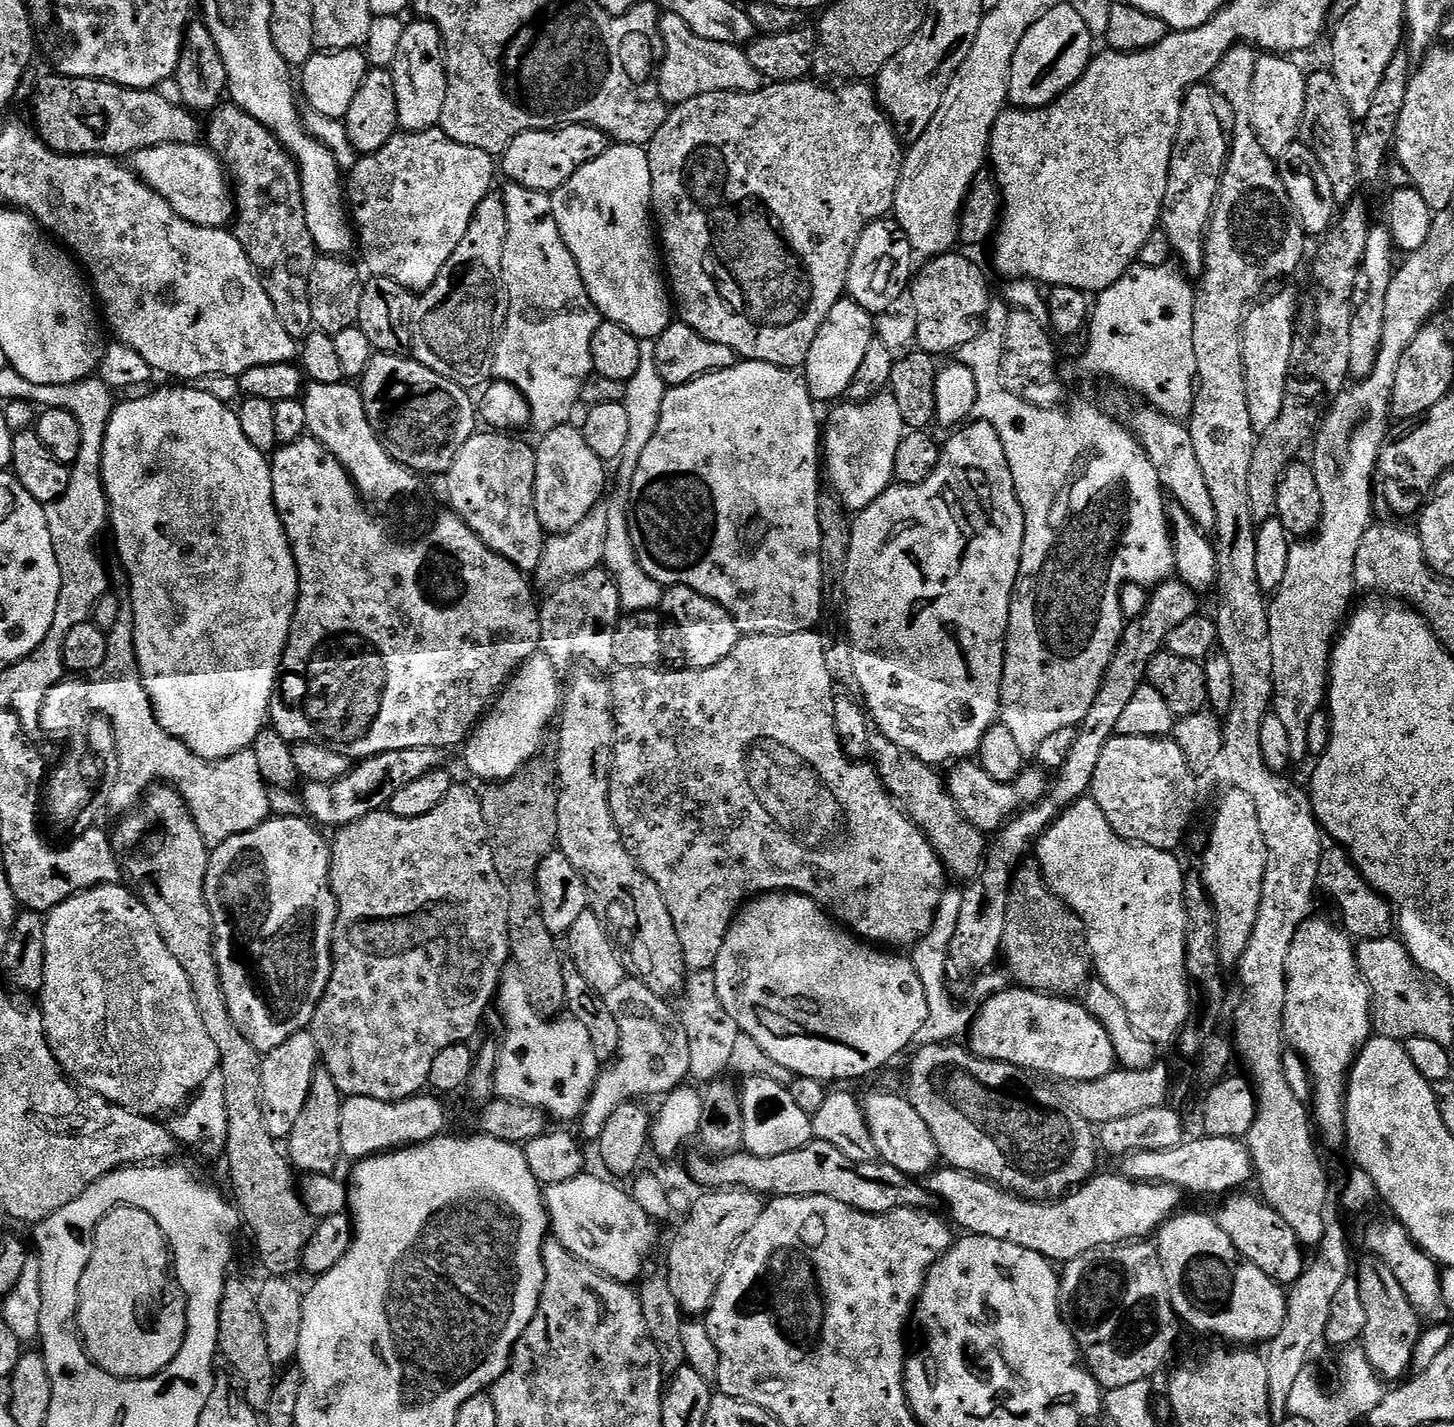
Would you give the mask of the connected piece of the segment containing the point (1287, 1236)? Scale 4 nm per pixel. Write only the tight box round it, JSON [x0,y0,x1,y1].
[1214,1194,1306,1286]

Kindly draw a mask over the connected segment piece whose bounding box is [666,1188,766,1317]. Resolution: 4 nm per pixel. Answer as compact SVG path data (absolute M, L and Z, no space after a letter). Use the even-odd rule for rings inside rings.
M718 1188L700 1195L704 1196L695 1197L692 1207L683 1217L684 1225L677 1230L676 1237L668 1248L668 1285L685 1317L703 1317L707 1313L714 1294L730 1266L732 1256L740 1245L740 1239L750 1230L750 1226L754 1226L754 1222L758 1222L758 1218L762 1218L762 1210L766 1203L765 1197L759 1192L751 1192L745 1188Z

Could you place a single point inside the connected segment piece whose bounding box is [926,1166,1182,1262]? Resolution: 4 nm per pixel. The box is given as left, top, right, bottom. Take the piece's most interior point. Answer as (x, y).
(1108, 1209)

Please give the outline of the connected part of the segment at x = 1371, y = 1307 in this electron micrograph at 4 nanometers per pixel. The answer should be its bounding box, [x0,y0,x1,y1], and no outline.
[1358,1258,1422,1382]

